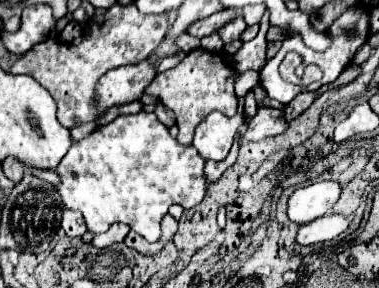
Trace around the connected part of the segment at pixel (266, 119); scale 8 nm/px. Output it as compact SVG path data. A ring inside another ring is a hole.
M259 108L257 116L247 122L247 130L243 134L245 140L263 140L269 136L283 134L289 122L285 120L283 108Z

